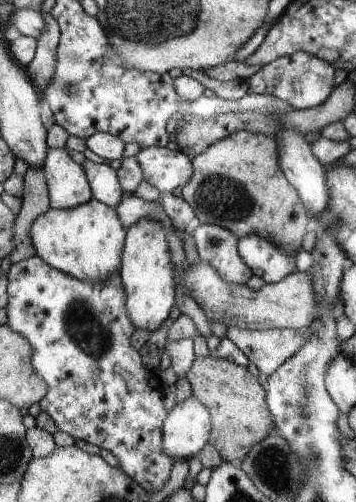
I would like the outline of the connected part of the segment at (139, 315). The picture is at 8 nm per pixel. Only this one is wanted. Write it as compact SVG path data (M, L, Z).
M141 219L135 225L129 225L125 237L124 251L121 255L120 274L125 287L125 307L133 327L140 331L153 333L167 319L175 307L175 283L173 283L173 265L169 261L169 243L167 232L159 221Z

